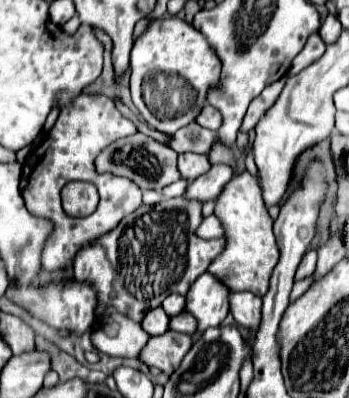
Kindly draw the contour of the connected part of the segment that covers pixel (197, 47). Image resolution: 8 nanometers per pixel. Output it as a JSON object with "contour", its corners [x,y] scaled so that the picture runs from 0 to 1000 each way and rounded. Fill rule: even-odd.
{"contour":[[[496,40],[496,45],[450,45],[427,60],[421,80],[387,101],[375,126],[375,241],[381,261],[404,281],[410,302],[438,317],[456,332],[501,337],[513,322],[559,307],[570,291],[570,276],[593,261],[593,226],[605,216],[628,216],[628,186],[633,186],[633,156],[616,136],[616,121],[599,116],[593,95],[570,75],[553,70],[553,60]]]}

